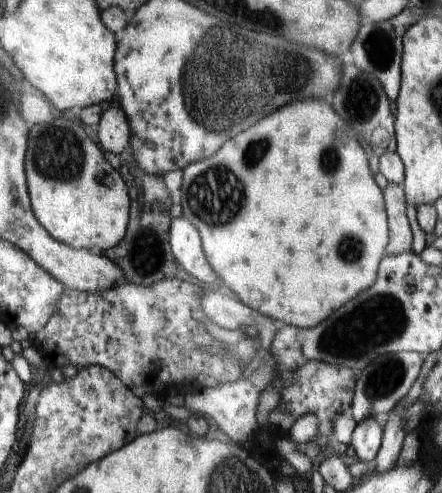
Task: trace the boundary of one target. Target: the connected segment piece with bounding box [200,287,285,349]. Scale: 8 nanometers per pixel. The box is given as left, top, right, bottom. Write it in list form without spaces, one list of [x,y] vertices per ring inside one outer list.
[[[207,287],[203,290],[200,306],[207,318],[220,328],[242,328],[253,332],[258,337],[258,343],[265,349],[270,348],[276,333],[285,325],[251,309],[236,298],[221,295],[219,291],[212,291]]]

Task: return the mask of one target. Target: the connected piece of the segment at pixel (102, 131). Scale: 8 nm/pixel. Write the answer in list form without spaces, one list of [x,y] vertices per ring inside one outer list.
[[[117,102],[101,114],[98,123],[98,138],[105,150],[114,154],[120,154],[130,146],[131,125]]]

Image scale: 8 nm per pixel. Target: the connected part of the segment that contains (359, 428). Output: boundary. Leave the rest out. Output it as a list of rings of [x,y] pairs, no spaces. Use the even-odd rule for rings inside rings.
[[[374,417],[357,422],[351,439],[351,445],[357,454],[356,460],[374,460],[381,447],[382,437],[383,429]]]

